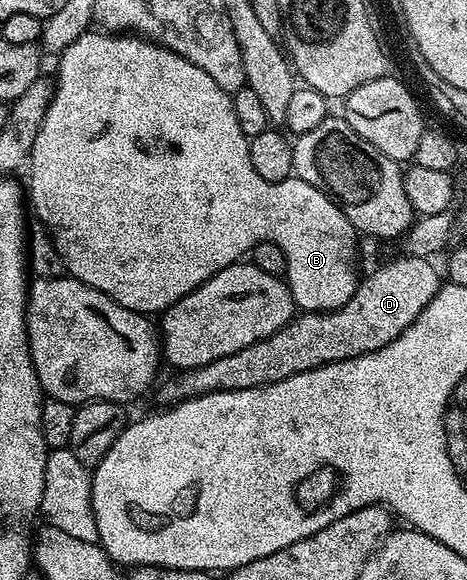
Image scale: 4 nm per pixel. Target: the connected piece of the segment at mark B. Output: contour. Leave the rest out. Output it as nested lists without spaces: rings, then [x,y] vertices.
[[[89,30],[82,37],[77,38],[76,42],[72,42],[60,55],[58,61],[58,80],[54,84],[54,97],[50,99],[48,110],[44,114],[44,120],[40,126],[40,134],[36,134],[36,142],[30,151],[28,161],[28,173],[30,172],[30,188],[28,184],[28,204],[34,212],[39,216],[41,227],[50,233],[50,239],[53,240],[56,250],[60,254],[60,258],[64,262],[67,273],[75,276],[80,282],[84,282],[88,286],[92,286],[96,290],[100,290],[104,294],[108,294],[108,298],[112,298],[120,306],[124,306],[133,312],[143,314],[161,314],[167,308],[171,308],[177,300],[184,298],[184,294],[192,294],[192,290],[196,290],[201,284],[206,284],[208,278],[215,276],[220,270],[224,270],[228,266],[239,263],[249,253],[251,248],[256,246],[256,242],[261,240],[271,240],[276,242],[276,246],[280,246],[280,250],[284,250],[288,261],[288,283],[290,293],[294,299],[295,309],[302,312],[334,312],[337,308],[342,308],[344,302],[348,302],[348,298],[352,298],[352,294],[358,289],[360,279],[360,271],[358,272],[358,240],[359,233],[354,231],[352,222],[346,220],[345,214],[342,213],[342,207],[335,200],[330,199],[321,188],[314,188],[308,182],[297,178],[281,180],[280,182],[268,182],[264,178],[260,178],[260,174],[256,174],[256,170],[252,167],[252,158],[250,157],[250,141],[244,134],[244,130],[240,130],[240,122],[236,122],[236,110],[231,93],[224,91],[220,86],[216,86],[216,82],[212,82],[209,74],[204,74],[204,70],[200,70],[200,66],[196,66],[192,62],[188,62],[188,58],[184,58],[180,54],[176,54],[172,50],[168,50],[164,46],[154,43],[153,40],[145,39],[137,34],[111,34],[105,30]]]

